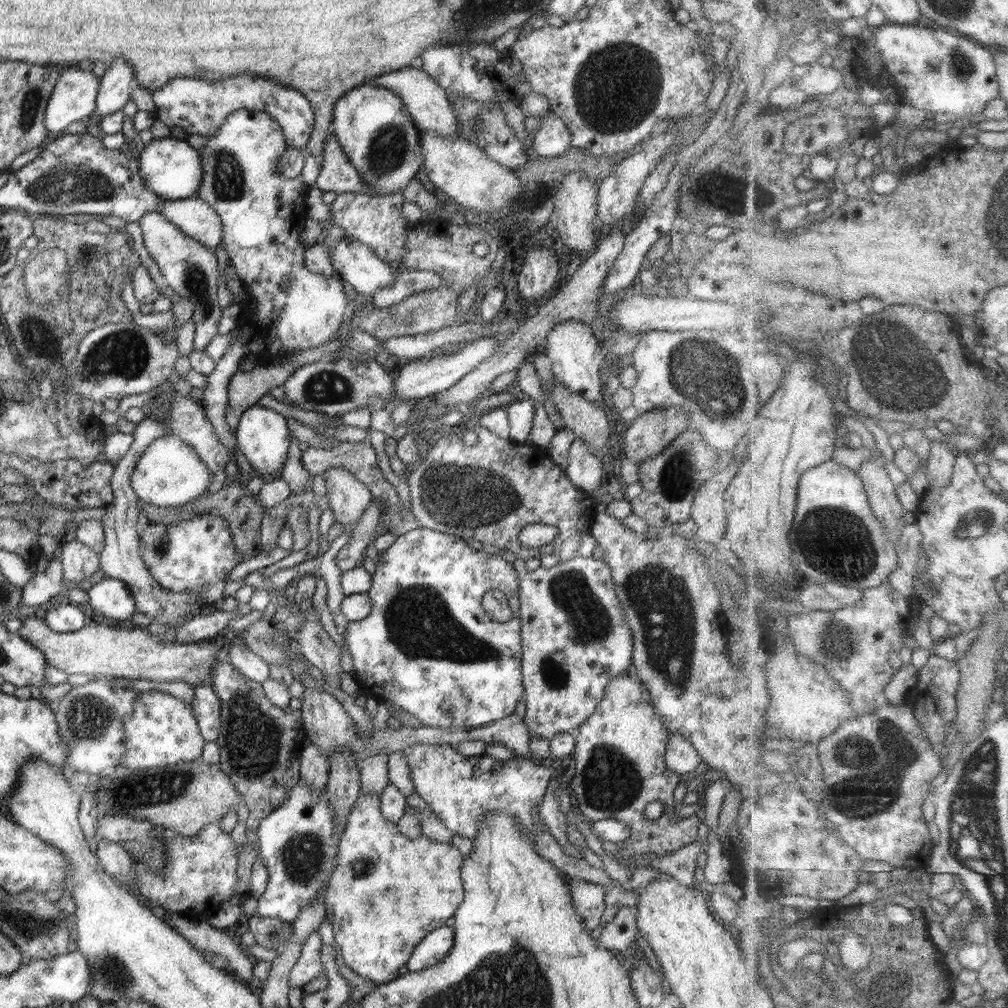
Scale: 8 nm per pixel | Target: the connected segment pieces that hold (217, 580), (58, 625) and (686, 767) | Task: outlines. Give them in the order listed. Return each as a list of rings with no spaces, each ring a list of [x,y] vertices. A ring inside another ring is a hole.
[[[199,514],[170,524],[152,524],[142,532],[139,553],[157,583],[173,593],[196,591],[206,598],[207,609],[224,598],[226,574],[238,564],[229,522],[219,514]]]
[[[64,602],[53,610],[48,609],[44,616],[45,623],[54,632],[76,632],[91,619],[92,616],[86,609],[77,604],[71,605],[70,602]]]
[[[670,732],[669,742],[663,757],[666,766],[679,775],[695,771],[696,767],[702,762],[695,746],[692,746],[680,734],[672,732]]]

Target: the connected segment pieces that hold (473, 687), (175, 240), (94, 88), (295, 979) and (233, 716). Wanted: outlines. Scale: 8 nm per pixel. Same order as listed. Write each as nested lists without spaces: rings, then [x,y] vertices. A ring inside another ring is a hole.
[[[418,527],[406,534],[396,537],[396,540],[381,553],[378,553],[381,562],[376,565],[375,572],[371,574],[371,587],[367,592],[372,608],[370,614],[364,620],[349,623],[346,631],[346,646],[352,657],[354,671],[358,682],[362,682],[362,694],[372,696],[378,702],[394,703],[402,711],[412,714],[416,719],[422,722],[422,725],[437,728],[463,728],[485,726],[515,714],[516,704],[524,697],[524,686],[522,683],[521,672],[521,620],[517,616],[517,610],[520,608],[520,599],[518,596],[519,578],[517,570],[511,562],[502,559],[501,556],[491,555],[484,551],[479,551],[470,547],[461,535],[446,534],[429,528]],[[498,588],[509,600],[509,606],[514,612],[514,616],[506,622],[498,622],[488,616],[486,610],[482,607],[482,596],[488,590]]]
[[[146,212],[140,221],[144,247],[159,266],[164,280],[175,292],[187,298],[193,305],[194,341],[193,348],[203,351],[218,332],[222,319],[222,308],[218,299],[218,260],[214,250],[188,237],[182,230],[168,222],[159,212]]]
[[[79,66],[62,69],[49,96],[43,123],[50,134],[60,134],[68,124],[78,122],[96,108],[100,79]]]
[[[314,930],[308,938],[303,940],[300,956],[288,975],[287,983],[289,988],[302,989],[311,980],[325,974],[325,958],[322,958],[320,954],[320,948],[322,948],[323,943],[318,931]]]
[[[219,658],[212,669],[212,678],[210,678],[210,686],[220,700],[222,726],[220,735],[215,740],[220,752],[218,765],[220,770],[229,776],[236,791],[246,801],[249,810],[248,818],[245,820],[247,829],[257,831],[260,821],[264,820],[278,805],[284,803],[288,792],[292,792],[292,788],[301,778],[299,760],[307,735],[304,732],[300,710],[293,712],[289,706],[280,708],[280,706],[272,704],[264,695],[260,683],[243,676],[227,658],[221,659]]]

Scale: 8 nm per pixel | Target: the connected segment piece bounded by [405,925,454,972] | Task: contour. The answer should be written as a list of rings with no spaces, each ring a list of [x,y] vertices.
[[[444,926],[432,930],[412,951],[405,964],[409,971],[416,972],[434,966],[450,952],[454,942],[454,930]]]

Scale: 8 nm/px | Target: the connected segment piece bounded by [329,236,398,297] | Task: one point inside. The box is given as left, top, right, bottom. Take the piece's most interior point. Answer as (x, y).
(354, 262)

